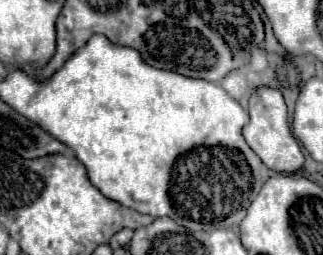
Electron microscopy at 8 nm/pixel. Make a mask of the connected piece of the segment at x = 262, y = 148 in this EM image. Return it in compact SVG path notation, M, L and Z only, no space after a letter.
M259 88L249 100L249 124L243 128L243 138L251 146L251 150L261 158L261 162L279 172L279 174L297 174L303 170L305 156L291 134L289 120L287 120L287 106L279 90L273 88Z

